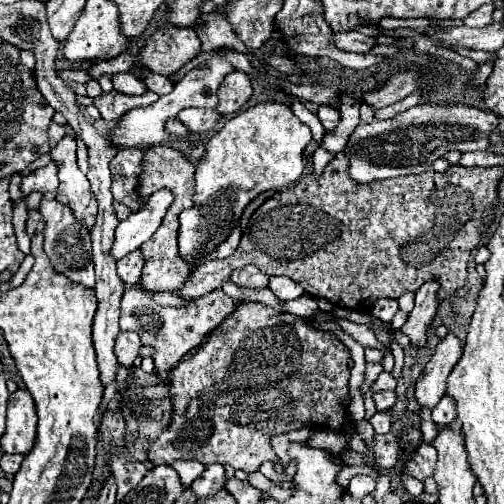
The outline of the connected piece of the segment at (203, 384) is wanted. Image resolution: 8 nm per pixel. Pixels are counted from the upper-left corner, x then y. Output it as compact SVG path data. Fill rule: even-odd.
M237 302L235 310L201 342L191 358L181 360L171 372L173 420L149 448L149 460L155 464L171 464L171 460L197 460L201 464L231 464L247 472L259 470L265 460L275 462L275 470L283 474L279 458L271 450L269 438L279 432L297 430L305 424L353 424L341 406L349 392L349 350L331 332L313 328L305 318L275 312L261 302Z

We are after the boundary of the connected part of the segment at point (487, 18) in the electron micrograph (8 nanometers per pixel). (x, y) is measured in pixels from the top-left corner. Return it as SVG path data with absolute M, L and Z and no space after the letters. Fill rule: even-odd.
M487 4L487 6L481 6L481 8L473 10L473 12L471 12L469 16L465 16L461 22L463 22L465 26L471 26L471 28L475 28L475 26L487 26L487 24L493 22L493 20L491 20L491 14L493 14L493 6Z

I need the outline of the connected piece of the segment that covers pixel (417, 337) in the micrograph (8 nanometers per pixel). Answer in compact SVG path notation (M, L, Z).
M427 280L419 288L419 292L415 294L415 308L411 310L409 320L401 328L401 332L405 332L411 338L411 344L419 348L425 346L425 332L439 308L437 290L439 290L439 280Z

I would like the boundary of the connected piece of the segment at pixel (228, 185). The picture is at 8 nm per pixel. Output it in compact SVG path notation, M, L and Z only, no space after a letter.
M261 102L231 118L207 144L203 160L195 170L195 208L181 212L179 252L187 260L199 258L199 264L217 250L233 228L233 220L261 192L289 186L303 174L303 150L313 140L289 104Z

